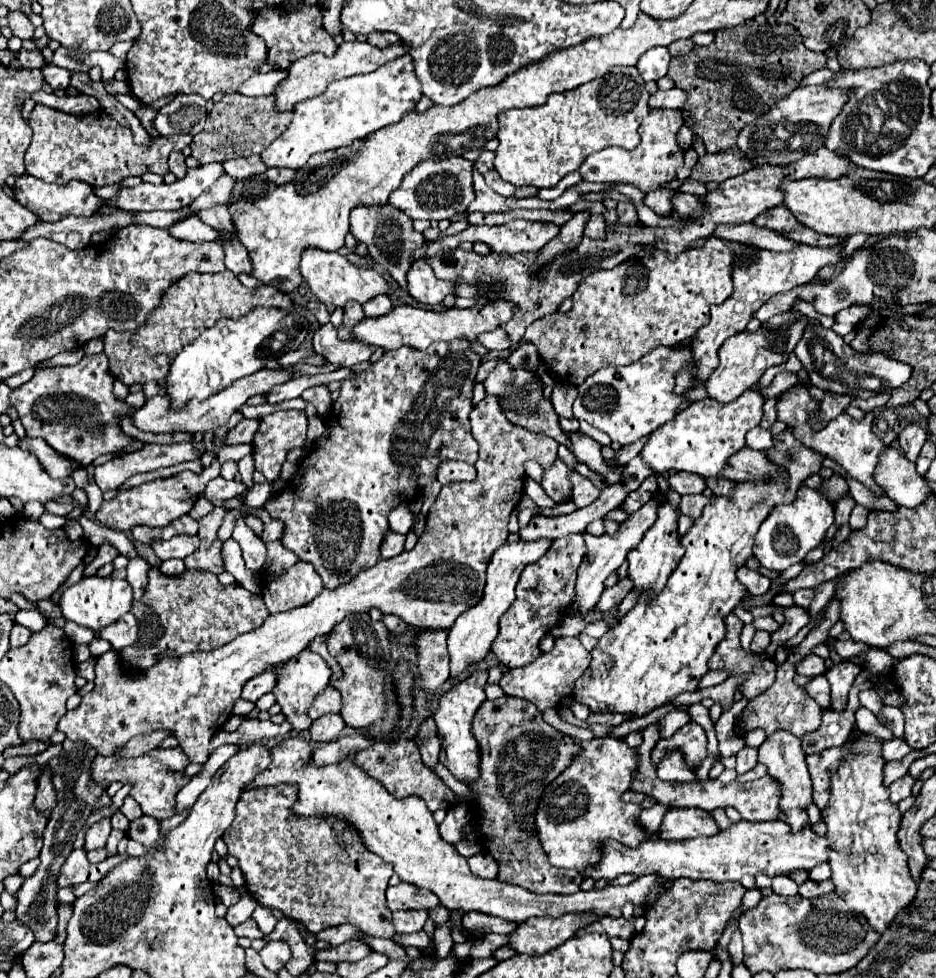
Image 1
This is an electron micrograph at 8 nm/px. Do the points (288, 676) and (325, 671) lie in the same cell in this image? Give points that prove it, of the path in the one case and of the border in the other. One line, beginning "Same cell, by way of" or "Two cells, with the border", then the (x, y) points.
Same cell, by way of (306, 677)

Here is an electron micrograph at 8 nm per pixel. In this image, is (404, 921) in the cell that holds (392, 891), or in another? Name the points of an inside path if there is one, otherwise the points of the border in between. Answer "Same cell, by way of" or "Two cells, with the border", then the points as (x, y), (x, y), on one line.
Two cells, with the border (392, 912), (420, 909), (427, 909), (429, 911)

